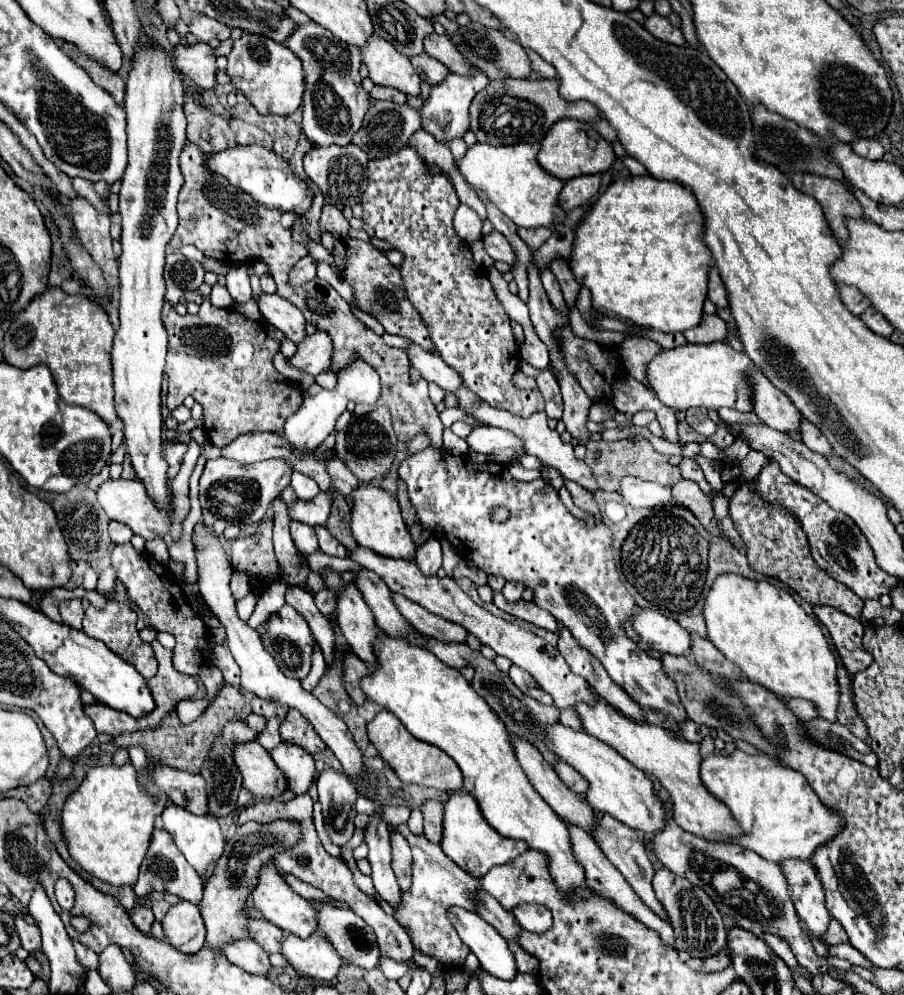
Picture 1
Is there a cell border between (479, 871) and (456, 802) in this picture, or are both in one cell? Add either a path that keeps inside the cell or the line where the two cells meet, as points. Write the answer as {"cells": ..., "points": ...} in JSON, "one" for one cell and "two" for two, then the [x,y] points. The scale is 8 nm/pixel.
{"cells":"one","points":[[466,837]]}

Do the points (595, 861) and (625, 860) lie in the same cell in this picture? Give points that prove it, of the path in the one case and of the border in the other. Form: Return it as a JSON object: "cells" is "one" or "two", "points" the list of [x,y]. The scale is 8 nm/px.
{"cells":"two","points":[[594,836],[594,840],[601,848],[601,851],[605,853],[605,857],[621,872],[621,875],[631,885],[633,891],[651,909]]}

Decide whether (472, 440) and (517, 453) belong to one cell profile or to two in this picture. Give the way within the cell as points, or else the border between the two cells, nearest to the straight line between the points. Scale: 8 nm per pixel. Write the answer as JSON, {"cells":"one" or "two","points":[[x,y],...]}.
{"cells":"one","points":[[510,443]]}

